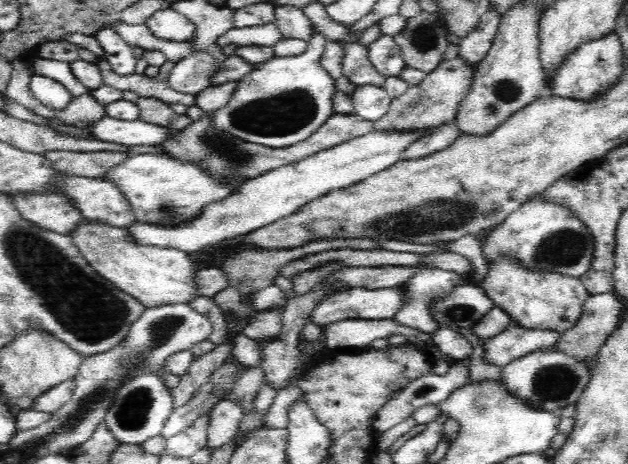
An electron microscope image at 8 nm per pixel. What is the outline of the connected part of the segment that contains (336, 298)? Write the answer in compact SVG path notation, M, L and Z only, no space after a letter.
M402 286L383 289L355 287L331 294L314 308L310 318L311 323L320 328L325 328L345 319L393 319L401 311L401 307L405 305L405 302L406 295L402 291Z

